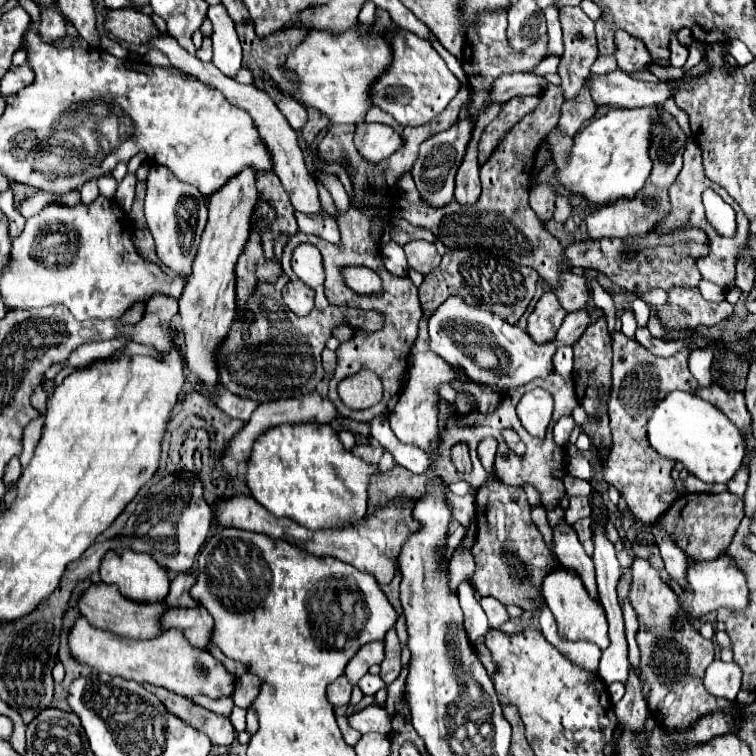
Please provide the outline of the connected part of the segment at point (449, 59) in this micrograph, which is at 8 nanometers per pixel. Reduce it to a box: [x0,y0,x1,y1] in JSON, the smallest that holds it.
[432,38,468,84]

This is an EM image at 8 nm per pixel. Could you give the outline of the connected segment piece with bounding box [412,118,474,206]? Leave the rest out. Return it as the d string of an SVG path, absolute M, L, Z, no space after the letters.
M466 118L462 122L456 122L452 128L428 138L422 144L420 156L418 156L418 160L416 160L414 168L412 168L412 176L414 176L416 188L422 194L424 202L444 206L454 198L454 176L456 176L456 170L458 170L458 166L460 166L460 162L464 158L464 150L466 150L466 144L470 140L472 128L474 128L472 120Z

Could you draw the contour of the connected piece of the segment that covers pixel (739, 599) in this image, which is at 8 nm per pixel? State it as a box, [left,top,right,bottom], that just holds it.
[680,552,750,618]

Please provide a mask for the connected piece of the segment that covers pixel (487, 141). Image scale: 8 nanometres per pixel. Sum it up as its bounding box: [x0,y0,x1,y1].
[478,96,540,164]

